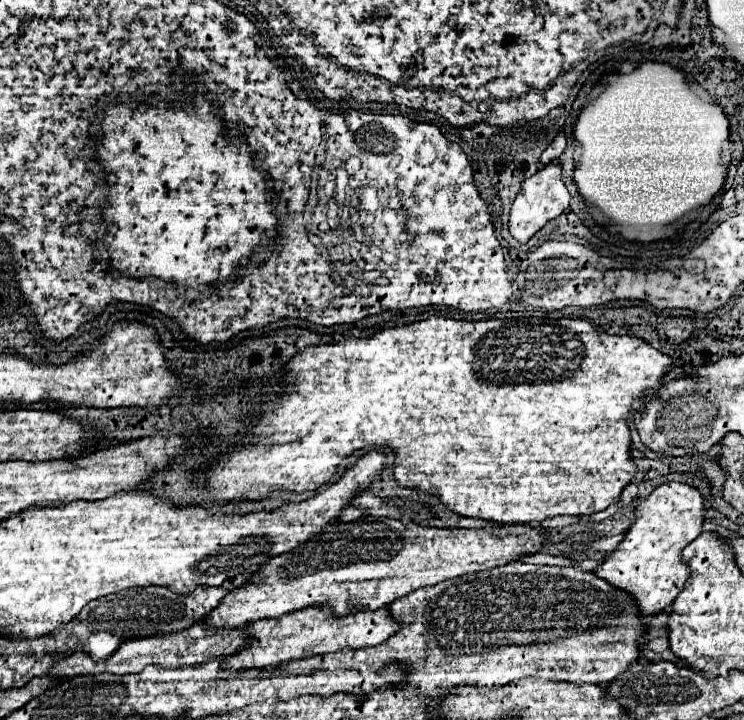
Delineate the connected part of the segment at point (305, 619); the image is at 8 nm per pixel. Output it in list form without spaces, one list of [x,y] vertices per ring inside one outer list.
[[[326,604],[322,608],[302,608],[298,612],[288,612],[286,616],[274,620],[256,620],[248,624],[248,634],[252,636],[252,644],[242,648],[240,652],[226,658],[226,666],[240,670],[240,668],[264,668],[274,666],[288,660],[298,660],[304,654],[328,654],[342,648],[366,648],[376,646],[382,640],[390,638],[390,634],[398,632],[402,624],[390,616],[388,606],[378,610],[358,610],[346,616],[334,616]]]

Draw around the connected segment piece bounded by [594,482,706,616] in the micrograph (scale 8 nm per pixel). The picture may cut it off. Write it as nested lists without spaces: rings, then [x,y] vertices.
[[[664,482],[660,484],[648,498],[644,498],[636,510],[636,520],[634,524],[628,528],[624,540],[620,542],[620,546],[610,552],[604,560],[604,564],[600,568],[594,570],[594,574],[598,574],[600,578],[606,578],[606,582],[610,582],[616,588],[622,588],[626,592],[630,592],[636,602],[638,608],[642,610],[642,614],[656,614],[666,610],[674,598],[682,592],[688,576],[690,576],[690,568],[686,568],[684,560],[682,560],[682,550],[702,532],[702,524],[706,522],[706,506],[704,506],[704,496],[698,488],[684,484],[684,482]]]

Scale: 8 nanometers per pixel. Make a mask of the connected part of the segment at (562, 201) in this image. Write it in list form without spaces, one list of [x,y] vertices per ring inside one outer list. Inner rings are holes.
[[[550,162],[540,172],[536,172],[534,176],[522,182],[522,188],[510,208],[508,228],[512,238],[518,242],[528,242],[548,220],[560,216],[568,208],[568,204],[570,204],[570,194],[562,182],[562,166],[556,162]]]

